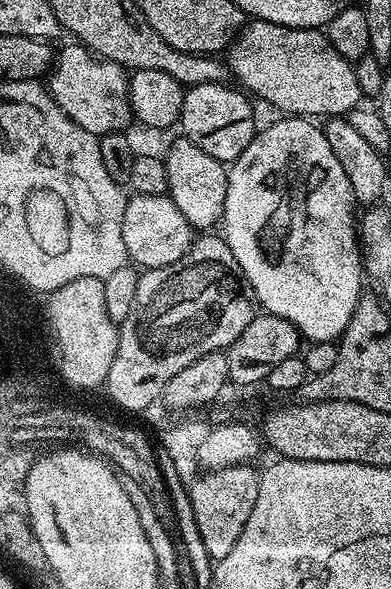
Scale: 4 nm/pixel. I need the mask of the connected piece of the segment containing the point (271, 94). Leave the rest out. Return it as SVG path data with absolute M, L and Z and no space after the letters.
M252 19L240 28L239 35L227 48L226 67L236 74L235 82L245 92L251 93L257 100L265 99L272 107L288 117L344 117L349 111L361 106L362 96L358 89L358 77L355 66L330 45L327 34L315 27L283 27L270 21Z

